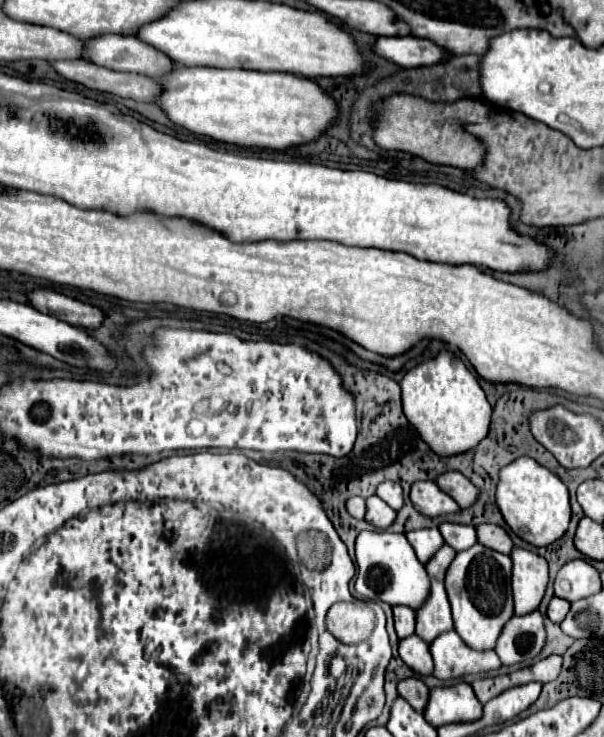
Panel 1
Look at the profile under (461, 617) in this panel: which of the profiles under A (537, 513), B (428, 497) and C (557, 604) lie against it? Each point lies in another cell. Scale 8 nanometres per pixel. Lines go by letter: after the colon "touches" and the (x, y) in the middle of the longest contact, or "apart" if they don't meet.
A: apart
B: apart
C: apart

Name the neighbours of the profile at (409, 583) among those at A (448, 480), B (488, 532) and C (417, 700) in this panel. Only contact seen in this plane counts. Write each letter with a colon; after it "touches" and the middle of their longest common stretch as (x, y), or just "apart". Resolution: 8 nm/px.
A: apart
B: apart
C: apart

